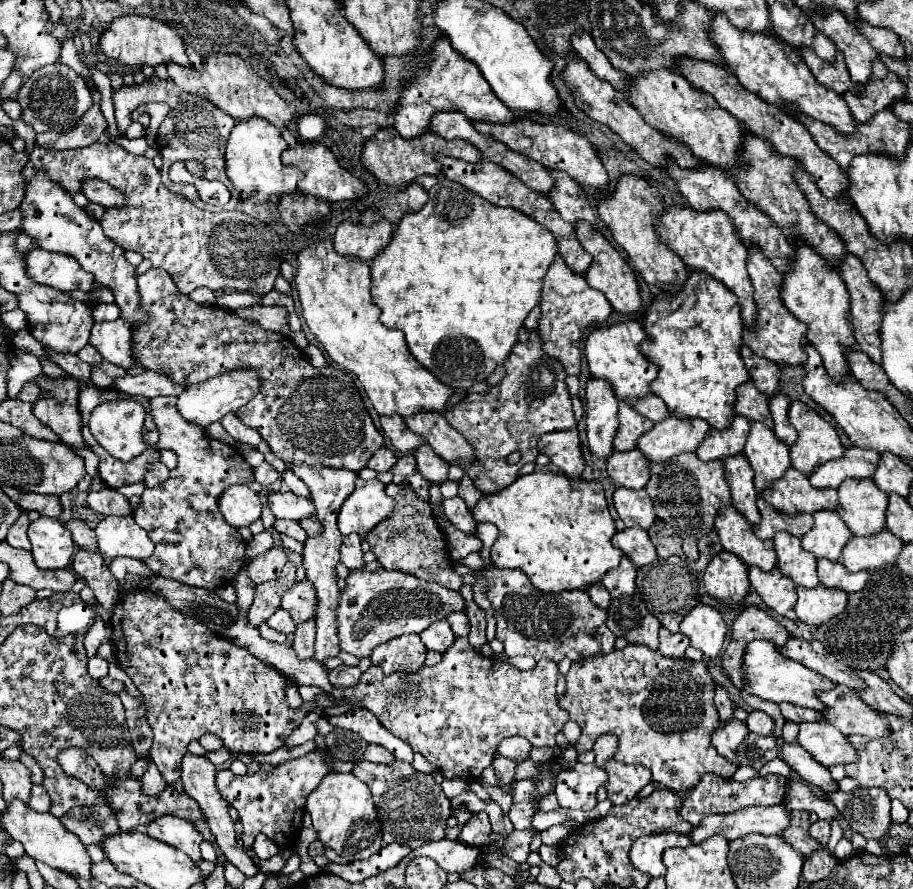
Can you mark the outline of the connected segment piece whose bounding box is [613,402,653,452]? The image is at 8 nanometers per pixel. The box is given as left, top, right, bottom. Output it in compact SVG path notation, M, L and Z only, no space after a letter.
M619 402L619 430L613 438L613 448L619 452L633 450L637 446L639 436L649 432L651 428L653 422L649 418L643 418L639 412L627 406L627 402Z

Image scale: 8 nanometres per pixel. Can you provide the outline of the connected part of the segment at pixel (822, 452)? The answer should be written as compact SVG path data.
M791 402L789 422L797 430L797 440L789 448L791 466L805 476L811 476L819 464L843 456L845 448L835 428L807 404Z

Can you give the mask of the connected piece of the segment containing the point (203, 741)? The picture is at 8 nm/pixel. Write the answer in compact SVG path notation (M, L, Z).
M205 734L203 738L199 738L199 744L201 744L205 750L221 750L221 748L223 748L221 738L215 736L215 734Z

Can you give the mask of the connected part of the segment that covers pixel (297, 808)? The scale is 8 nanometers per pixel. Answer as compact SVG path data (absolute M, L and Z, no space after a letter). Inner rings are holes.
M311 752L303 758L287 760L285 764L277 766L273 772L257 772L253 776L243 774L235 776L231 770L219 770L217 772L217 788L221 796L231 804L243 822L243 844L247 848L253 846L253 840L257 834L267 834L271 840L279 842L281 848L293 848L299 838L301 830L301 818L305 810L305 798L323 776L329 772L329 766L321 760L319 754Z

